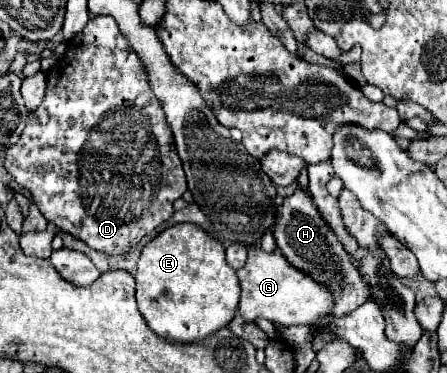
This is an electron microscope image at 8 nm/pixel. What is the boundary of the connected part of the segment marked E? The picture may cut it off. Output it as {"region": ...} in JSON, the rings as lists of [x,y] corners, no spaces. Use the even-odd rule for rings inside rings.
{"region":[[[194,224],[170,226],[148,242],[134,278],[140,314],[160,338],[170,342],[202,342],[228,326],[238,310],[238,278],[226,264],[224,246]]]}

